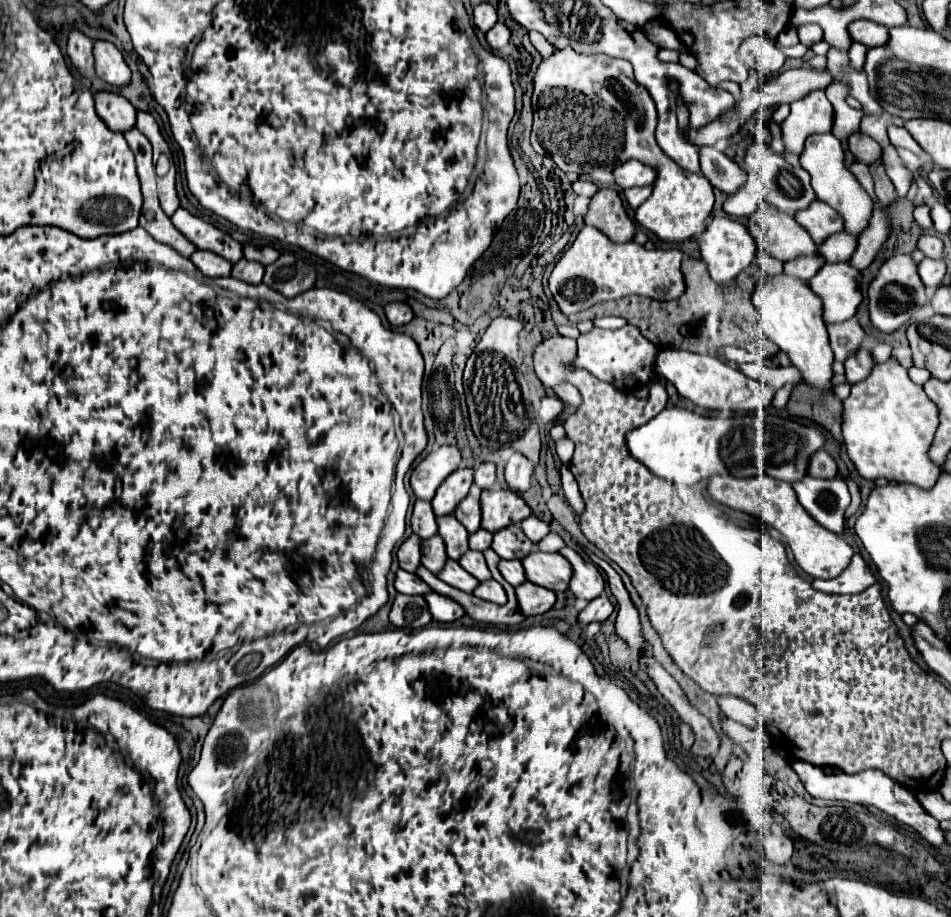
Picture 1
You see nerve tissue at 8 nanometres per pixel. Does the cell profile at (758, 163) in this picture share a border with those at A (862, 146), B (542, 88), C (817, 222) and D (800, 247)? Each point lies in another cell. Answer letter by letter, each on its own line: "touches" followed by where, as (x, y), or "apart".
A: apart
B: touches (743, 182)
C: touches (805, 207)
D: touches (772, 206)

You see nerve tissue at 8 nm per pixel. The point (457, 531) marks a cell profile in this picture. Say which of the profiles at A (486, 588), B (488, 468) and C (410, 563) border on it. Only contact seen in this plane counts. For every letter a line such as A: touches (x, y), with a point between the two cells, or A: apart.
A: apart
B: apart
C: apart

